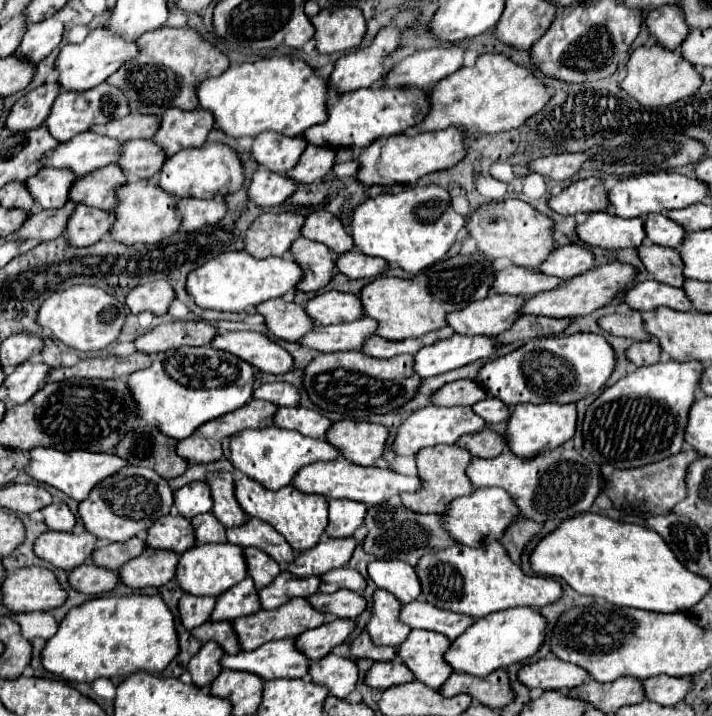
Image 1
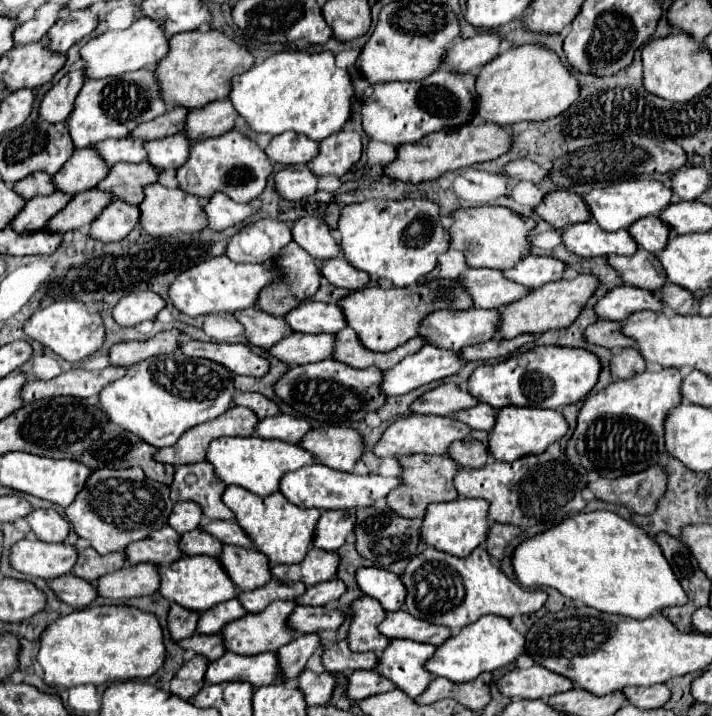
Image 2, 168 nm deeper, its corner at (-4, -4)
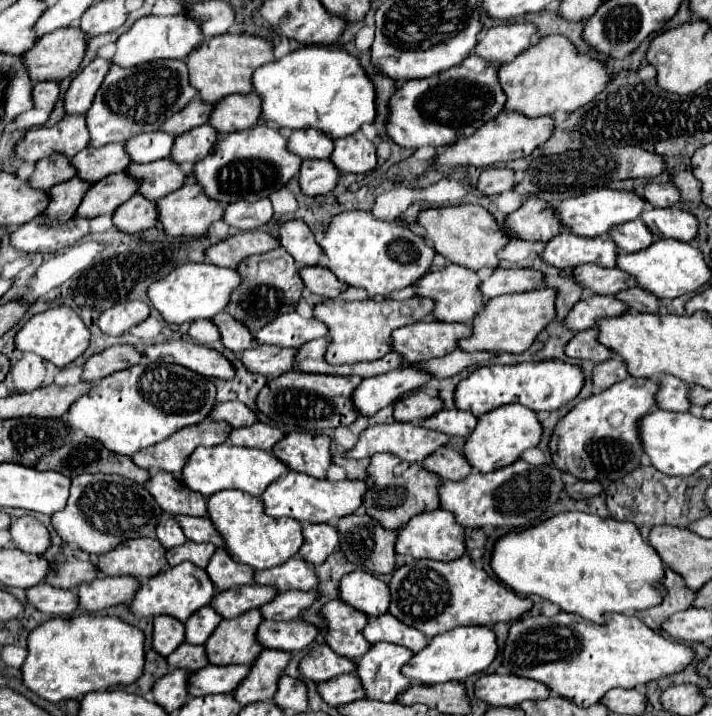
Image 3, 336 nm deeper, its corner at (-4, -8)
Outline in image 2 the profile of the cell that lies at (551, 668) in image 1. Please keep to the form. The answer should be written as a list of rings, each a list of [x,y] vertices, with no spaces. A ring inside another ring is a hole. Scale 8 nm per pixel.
[[[539,666],[515,668],[503,674],[495,684],[503,696],[525,698],[525,700],[533,700],[533,698],[543,700],[543,696],[553,696],[573,688],[571,680],[555,672],[547,672],[545,668],[539,668]]]

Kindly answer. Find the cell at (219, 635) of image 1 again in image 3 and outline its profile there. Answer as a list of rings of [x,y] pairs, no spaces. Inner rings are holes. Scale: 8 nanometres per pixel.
[[[183,642],[173,654],[169,654],[167,662],[171,668],[187,668],[193,672],[209,666],[207,650],[203,646],[195,646],[195,644],[187,644],[187,642]]]

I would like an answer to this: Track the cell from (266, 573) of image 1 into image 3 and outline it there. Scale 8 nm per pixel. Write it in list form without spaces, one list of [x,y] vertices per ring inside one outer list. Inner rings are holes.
[[[217,548],[213,558],[209,560],[209,566],[205,568],[209,578],[215,582],[215,588],[227,590],[233,586],[243,586],[251,584],[251,576],[255,574],[253,568],[247,568],[247,564],[239,564],[227,556],[225,548]]]

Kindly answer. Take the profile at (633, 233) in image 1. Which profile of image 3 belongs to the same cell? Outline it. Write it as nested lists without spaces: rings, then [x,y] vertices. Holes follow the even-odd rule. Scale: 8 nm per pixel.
[[[561,232],[547,242],[541,258],[557,268],[577,268],[579,264],[595,262],[605,268],[615,268],[617,248],[609,236],[583,238],[571,232]]]

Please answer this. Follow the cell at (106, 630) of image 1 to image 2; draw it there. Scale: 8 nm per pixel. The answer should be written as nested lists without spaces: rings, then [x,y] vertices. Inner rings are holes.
[[[121,606],[83,608],[57,618],[43,630],[37,662],[43,668],[47,686],[71,688],[79,684],[103,686],[119,680],[145,680],[165,662],[163,632],[151,612]]]

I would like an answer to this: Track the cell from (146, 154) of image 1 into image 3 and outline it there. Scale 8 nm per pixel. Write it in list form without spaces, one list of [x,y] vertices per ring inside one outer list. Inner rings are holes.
[[[203,124],[199,128],[189,130],[187,134],[177,136],[169,158],[177,164],[181,164],[181,162],[199,162],[209,154],[215,140],[217,140],[217,132],[209,124]]]

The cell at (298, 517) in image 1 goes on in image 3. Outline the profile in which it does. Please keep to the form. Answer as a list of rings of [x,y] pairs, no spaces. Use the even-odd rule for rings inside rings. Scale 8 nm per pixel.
[[[215,492],[215,496],[207,500],[207,510],[215,528],[225,538],[233,560],[249,564],[255,570],[267,570],[285,564],[303,546],[303,524],[299,524],[299,520],[267,516],[263,502],[259,498],[247,496],[245,492]]]

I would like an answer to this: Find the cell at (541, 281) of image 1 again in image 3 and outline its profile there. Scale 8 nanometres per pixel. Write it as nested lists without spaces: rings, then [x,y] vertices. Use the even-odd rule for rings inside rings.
[[[449,264],[443,270],[425,274],[417,282],[417,294],[435,300],[433,316],[437,320],[469,324],[475,318],[475,314],[479,314],[483,310],[483,304],[485,304],[483,296],[479,296],[479,284],[481,284],[481,278],[479,278],[477,272],[473,272],[469,268],[463,268],[463,266],[457,266],[457,264]]]

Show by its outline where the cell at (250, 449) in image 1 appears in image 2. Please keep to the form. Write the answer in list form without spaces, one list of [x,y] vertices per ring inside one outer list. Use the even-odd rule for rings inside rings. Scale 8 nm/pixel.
[[[257,436],[249,438],[215,438],[207,448],[207,462],[213,466],[215,476],[225,484],[241,486],[253,494],[269,496],[279,490],[279,480],[283,474],[299,470],[301,466],[313,464],[313,456],[299,448],[297,444],[289,444],[283,440],[263,440]]]

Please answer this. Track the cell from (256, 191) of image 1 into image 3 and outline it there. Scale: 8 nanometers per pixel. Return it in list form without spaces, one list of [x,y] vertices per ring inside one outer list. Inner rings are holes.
[[[303,160],[297,180],[305,196],[319,196],[337,186],[337,176],[339,172],[331,160]]]

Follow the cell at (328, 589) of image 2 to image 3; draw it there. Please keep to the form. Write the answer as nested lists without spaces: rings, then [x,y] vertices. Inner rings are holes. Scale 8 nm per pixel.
[[[317,590],[309,592],[281,592],[275,600],[261,606],[267,620],[295,620],[319,598]]]

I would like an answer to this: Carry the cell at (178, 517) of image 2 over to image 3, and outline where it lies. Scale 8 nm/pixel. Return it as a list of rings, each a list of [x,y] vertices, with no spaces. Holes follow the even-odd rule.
[[[167,516],[159,522],[157,526],[157,538],[165,548],[173,548],[173,546],[181,546],[187,538],[183,536],[183,530],[179,528],[179,522],[173,516]]]

